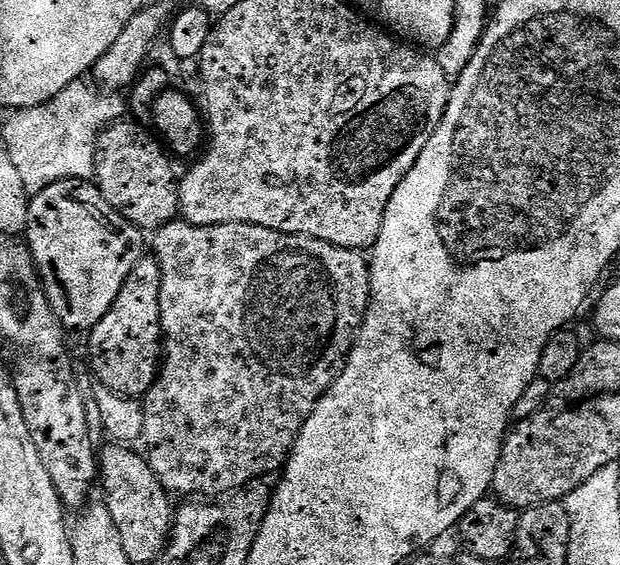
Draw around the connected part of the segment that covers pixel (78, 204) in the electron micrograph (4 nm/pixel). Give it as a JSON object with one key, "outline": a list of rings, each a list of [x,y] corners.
{"outline":[[[89,179],[56,181],[43,187],[43,191],[32,194],[24,236],[37,265],[37,273],[41,276],[41,283],[45,287],[49,306],[58,321],[69,331],[91,331],[101,322],[103,315],[111,311],[119,291],[123,291],[127,275],[131,275],[135,263],[139,263],[147,249],[146,234],[132,225],[126,217],[119,215],[119,211],[115,211],[115,207],[107,203],[96,184]]]}

